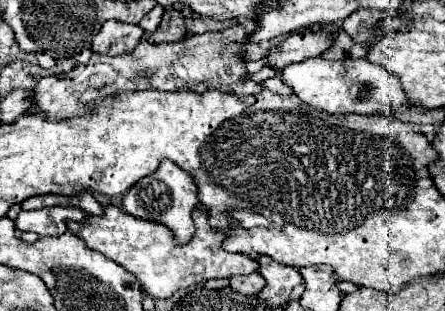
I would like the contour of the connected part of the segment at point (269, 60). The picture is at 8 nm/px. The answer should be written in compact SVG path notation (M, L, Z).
M302 31L290 35L282 45L272 47L264 59L268 67L272 67L274 71L282 71L286 65L322 55L330 45L332 45L330 35L324 35L320 31L318 33Z

